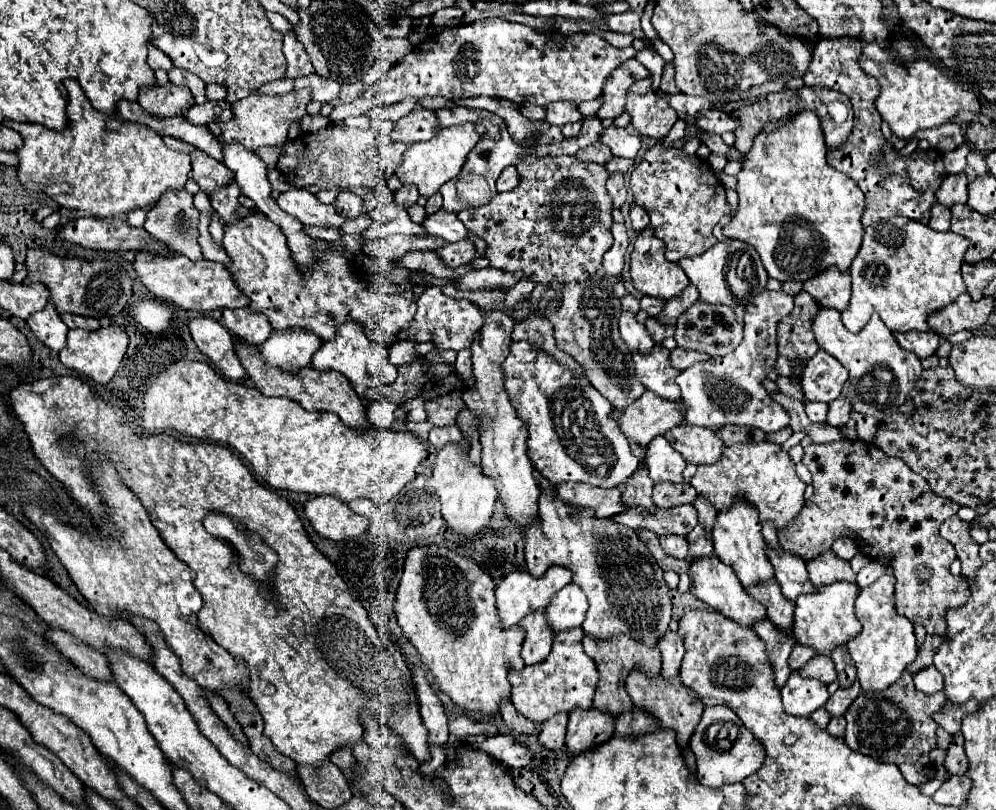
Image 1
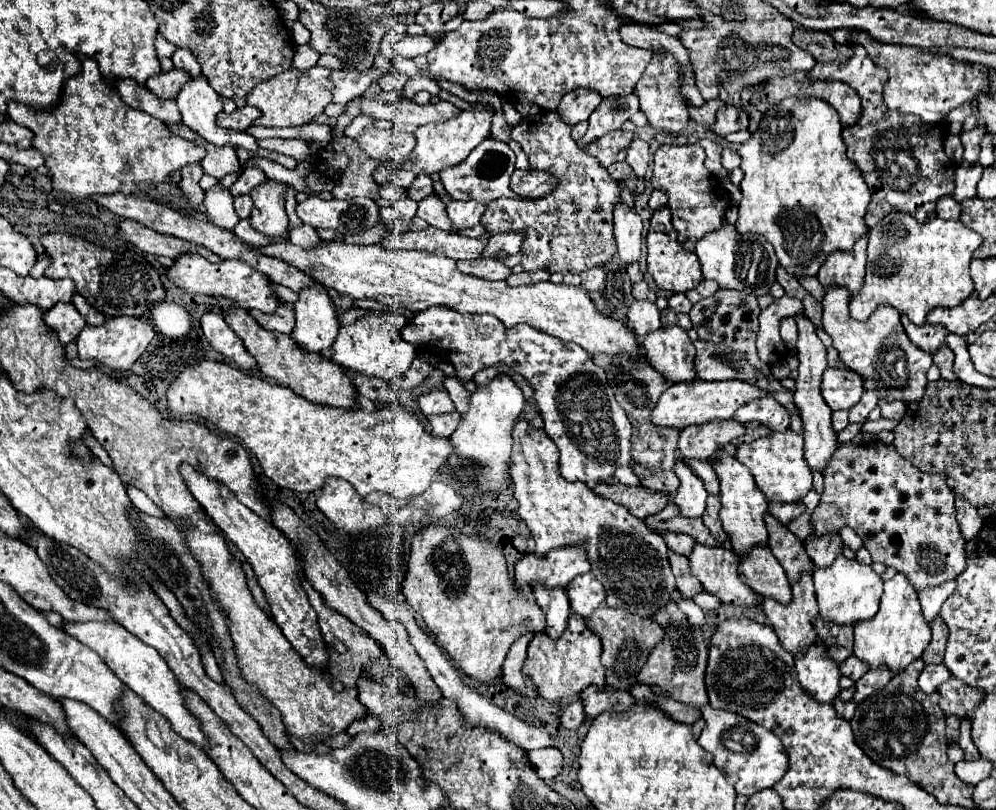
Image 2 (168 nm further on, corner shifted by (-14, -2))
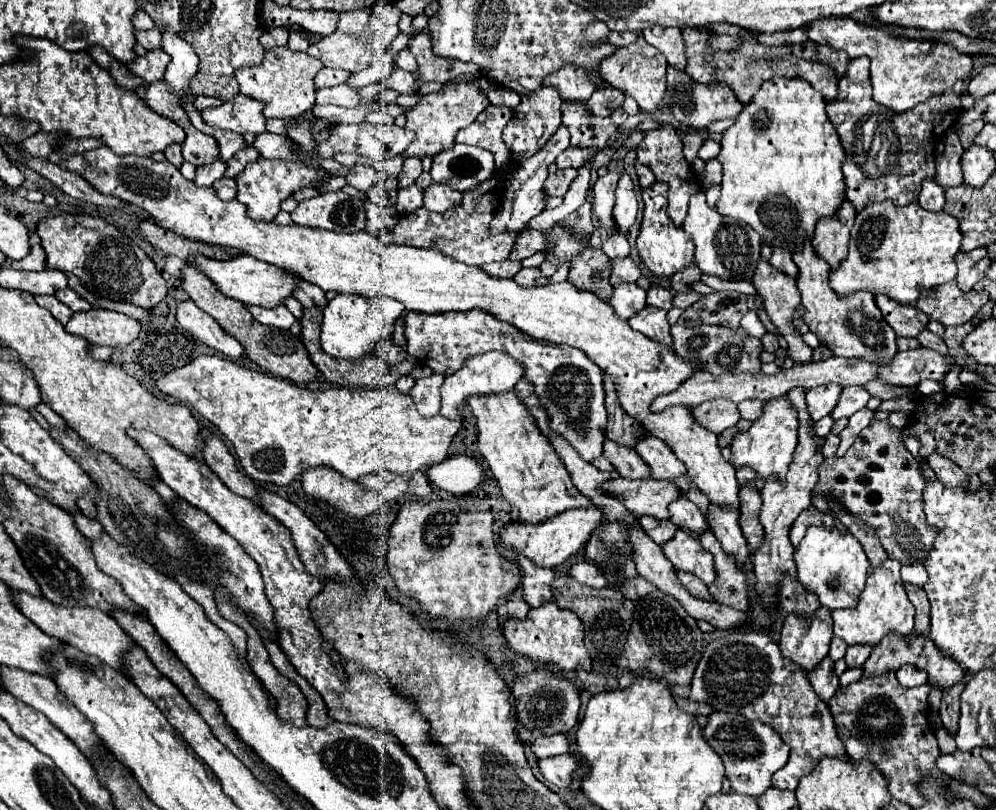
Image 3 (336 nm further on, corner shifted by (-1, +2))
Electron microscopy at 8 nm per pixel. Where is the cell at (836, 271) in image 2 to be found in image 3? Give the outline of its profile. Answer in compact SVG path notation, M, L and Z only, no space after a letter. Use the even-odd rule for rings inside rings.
M845 200L833 218L821 218L817 222L815 234L813 234L813 248L819 258L823 258L831 270L837 270L839 264L847 256L849 248L849 230L855 222L855 210Z

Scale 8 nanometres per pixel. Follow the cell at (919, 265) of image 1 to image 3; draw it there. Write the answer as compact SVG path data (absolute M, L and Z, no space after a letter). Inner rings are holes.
M891 200L869 204L857 214L851 230L849 254L841 266L831 272L831 288L839 296L859 290L885 294L899 304L915 304L919 290L935 290L957 276L955 254L961 246L961 230L957 218L947 212L927 212L917 202L895 206Z

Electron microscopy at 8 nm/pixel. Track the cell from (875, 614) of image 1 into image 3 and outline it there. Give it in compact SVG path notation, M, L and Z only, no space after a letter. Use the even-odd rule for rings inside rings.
M885 560L869 576L865 590L861 592L861 602L853 610L835 610L833 612L833 634L845 640L849 646L877 646L883 636L911 636L913 634L913 614L915 608L907 598L899 576L901 564L897 560Z

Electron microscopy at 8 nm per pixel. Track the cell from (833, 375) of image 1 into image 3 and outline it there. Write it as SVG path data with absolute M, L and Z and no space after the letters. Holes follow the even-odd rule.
M825 384L825 386L815 386L807 392L807 408L811 420L819 420L835 408L839 396L841 396L841 386L837 384Z

